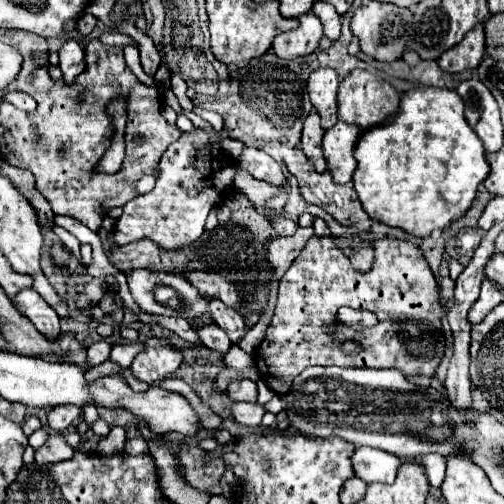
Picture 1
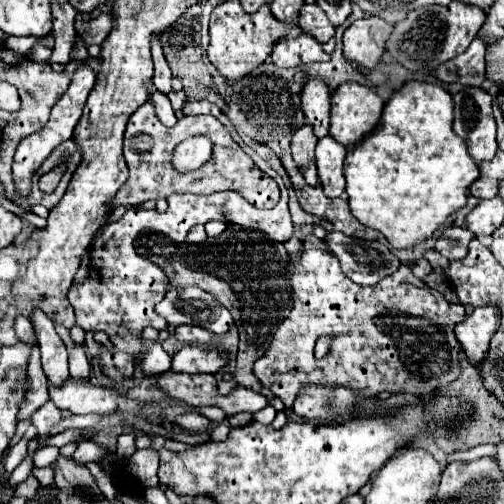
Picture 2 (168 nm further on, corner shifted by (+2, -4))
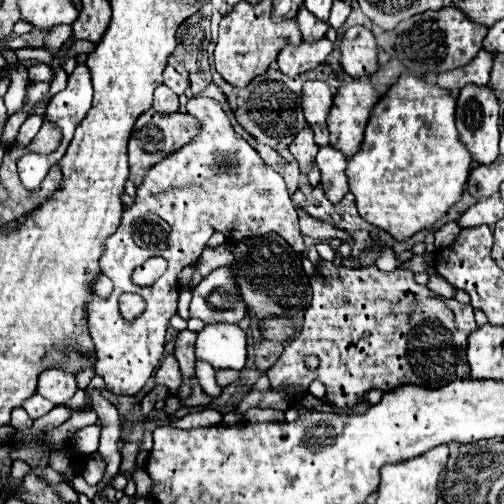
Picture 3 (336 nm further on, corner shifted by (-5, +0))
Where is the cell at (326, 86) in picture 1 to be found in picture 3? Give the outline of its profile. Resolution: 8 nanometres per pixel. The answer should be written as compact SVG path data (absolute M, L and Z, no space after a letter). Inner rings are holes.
M310 80L302 88L304 116L306 116L306 122L310 124L310 128L314 130L314 138L316 138L318 146L328 144L328 138L330 138L326 118L332 108L332 98L334 98L334 94L330 92L328 84L324 84L320 80Z

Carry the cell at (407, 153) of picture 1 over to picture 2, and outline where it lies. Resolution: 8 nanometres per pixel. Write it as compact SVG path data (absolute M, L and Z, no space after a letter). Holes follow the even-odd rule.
M405 82L385 104L383 116L359 144L349 148L345 158L345 180L351 214L369 228L379 230L393 248L411 248L425 242L447 216L467 202L469 186L479 178L479 168L469 156L463 140L453 132L453 98L439 84Z

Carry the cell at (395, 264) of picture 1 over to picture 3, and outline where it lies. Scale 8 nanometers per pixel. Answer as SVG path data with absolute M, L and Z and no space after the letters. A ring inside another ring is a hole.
M320 260L310 276L310 286L314 298L304 314L302 332L298 332L298 336L284 346L282 356L266 372L272 390L286 390L292 398L296 398L302 396L314 380L320 380L326 386L324 402L340 410L352 410L354 404L358 404L358 400L362 400L362 396L372 388L382 392L390 392L406 384L440 388L456 378L470 376L466 338L476 328L472 306L460 304L454 298L436 296L414 280L412 270L402 268L396 272L380 272L372 266L352 270L330 260ZM310 354L320 360L318 368L308 368L304 364L304 356Z

